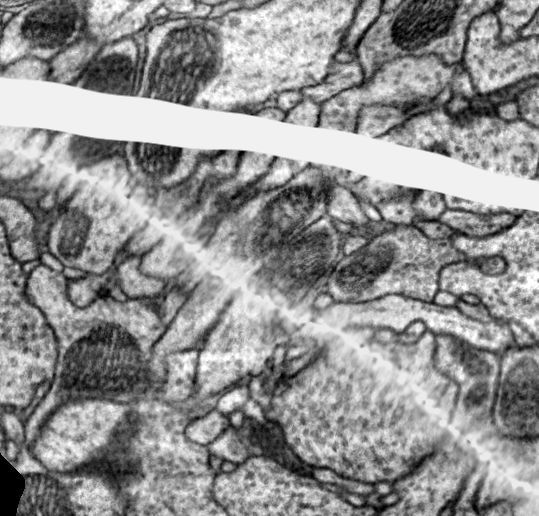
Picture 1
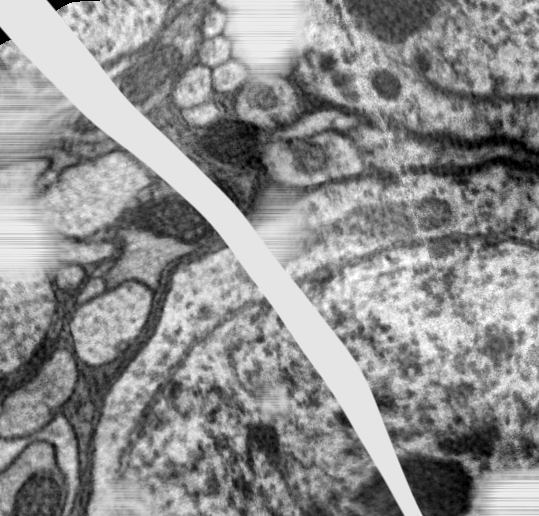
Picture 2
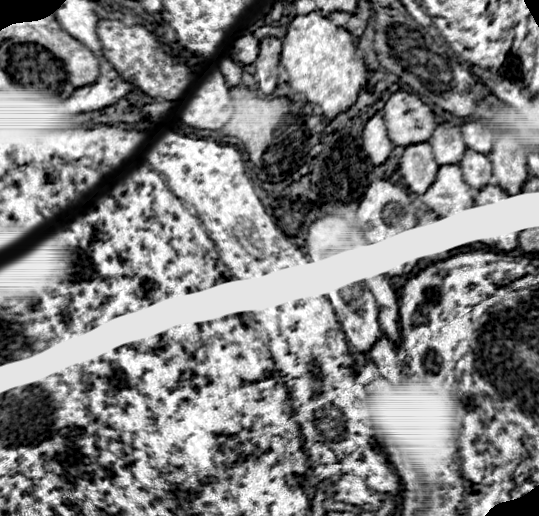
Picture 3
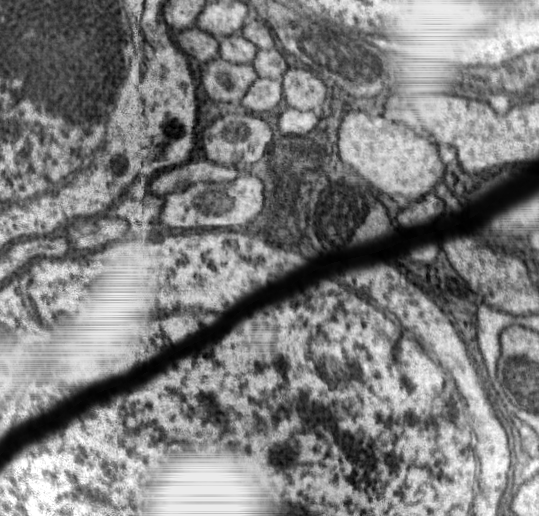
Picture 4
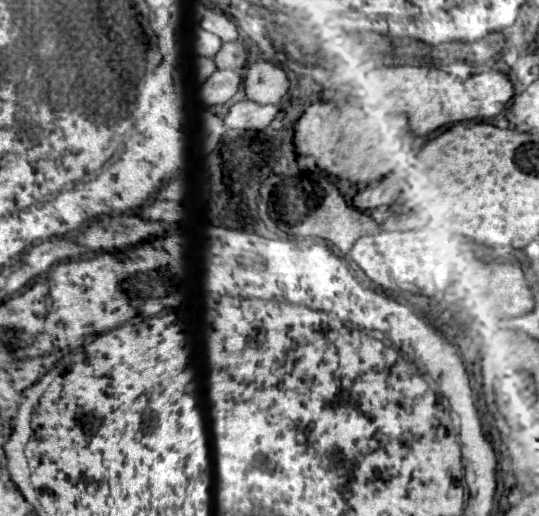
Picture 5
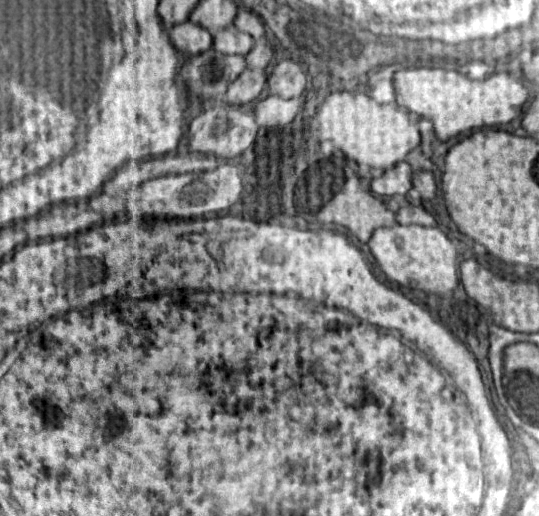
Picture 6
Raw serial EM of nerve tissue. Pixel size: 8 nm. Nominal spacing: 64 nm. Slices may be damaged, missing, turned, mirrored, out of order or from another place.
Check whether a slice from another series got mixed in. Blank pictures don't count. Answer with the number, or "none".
1

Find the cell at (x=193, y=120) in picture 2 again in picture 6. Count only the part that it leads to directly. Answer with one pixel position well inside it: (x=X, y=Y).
(x=272, y=112)

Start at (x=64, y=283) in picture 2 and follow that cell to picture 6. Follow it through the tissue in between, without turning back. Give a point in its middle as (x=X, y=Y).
(x=423, y=181)

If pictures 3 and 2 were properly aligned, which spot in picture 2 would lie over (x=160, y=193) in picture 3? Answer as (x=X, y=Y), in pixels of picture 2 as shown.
(x=209, y=345)

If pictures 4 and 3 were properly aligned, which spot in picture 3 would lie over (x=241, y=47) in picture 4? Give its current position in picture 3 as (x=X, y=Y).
(x=473, y=166)

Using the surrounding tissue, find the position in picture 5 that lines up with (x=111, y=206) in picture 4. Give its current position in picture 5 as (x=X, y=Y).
(x=148, y=202)

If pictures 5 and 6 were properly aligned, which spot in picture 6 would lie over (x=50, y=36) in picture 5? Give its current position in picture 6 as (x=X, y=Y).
(x=28, y=17)

